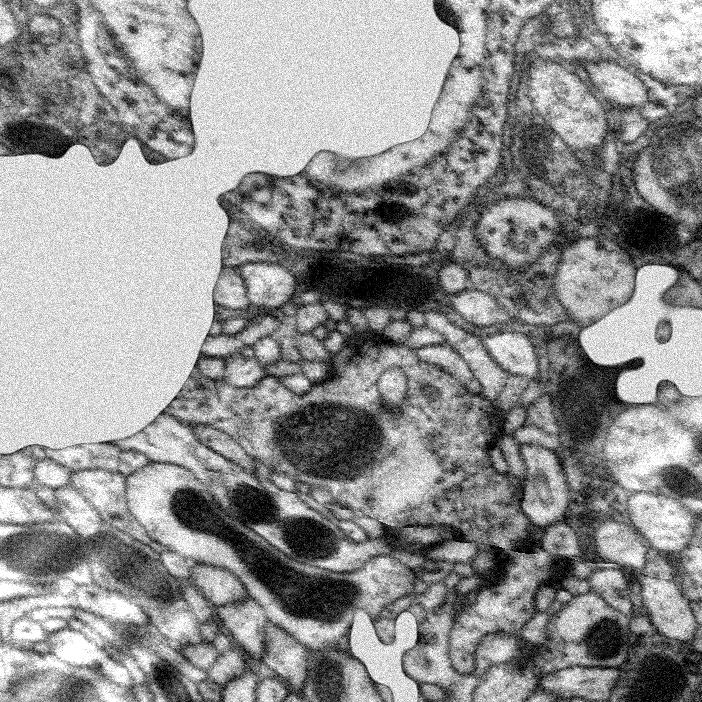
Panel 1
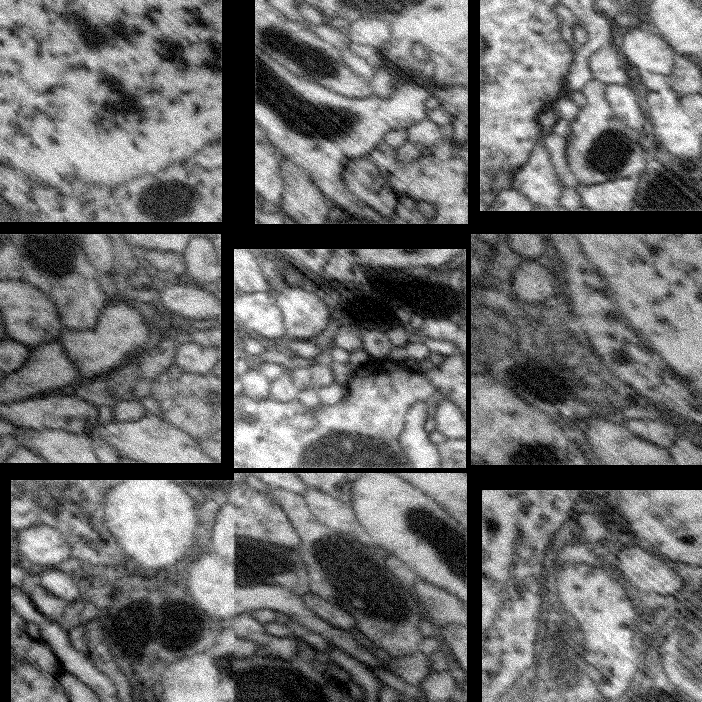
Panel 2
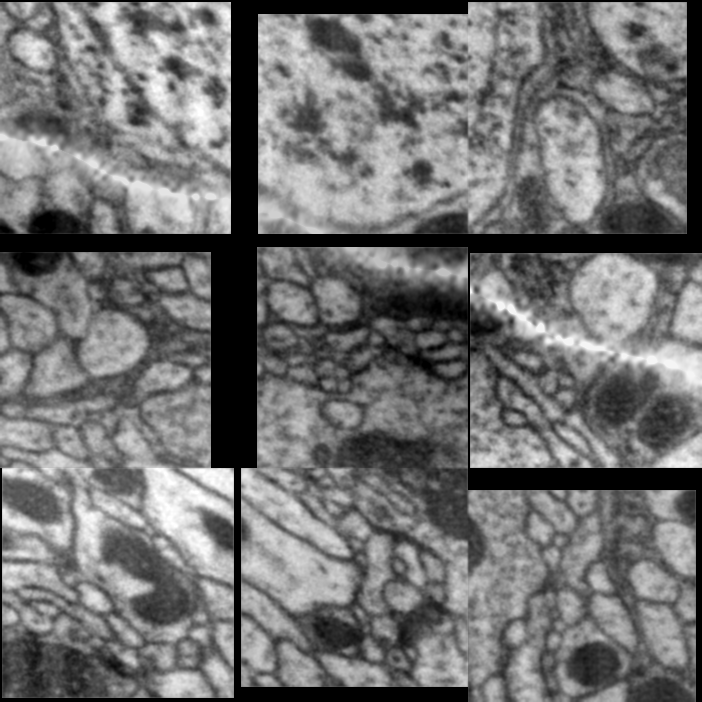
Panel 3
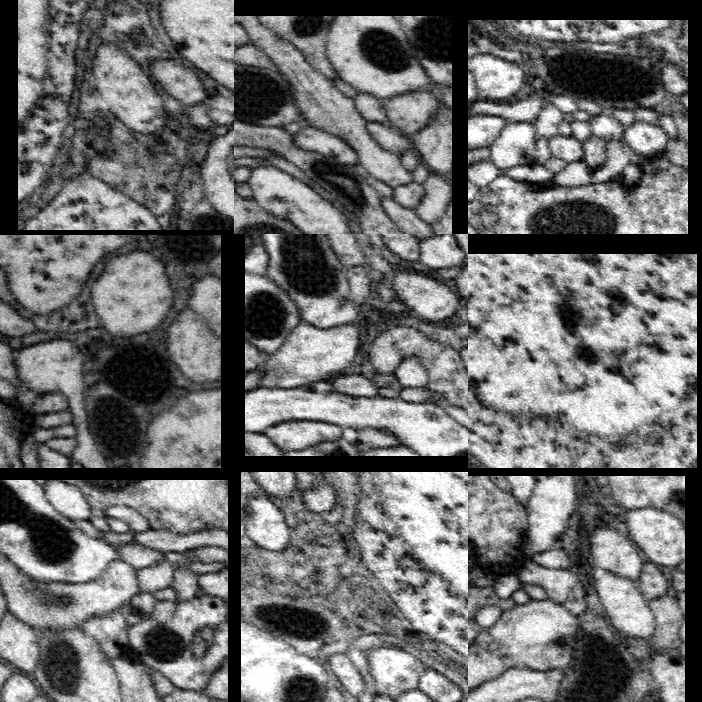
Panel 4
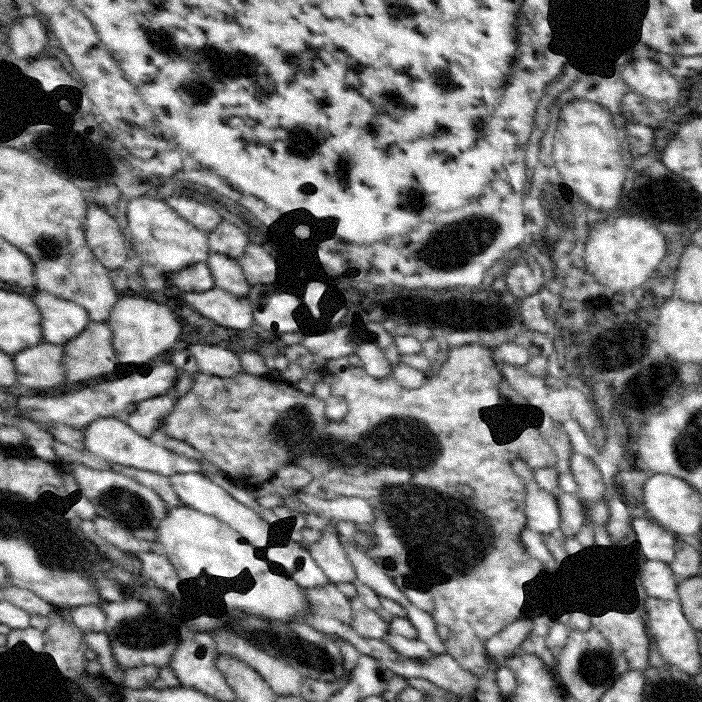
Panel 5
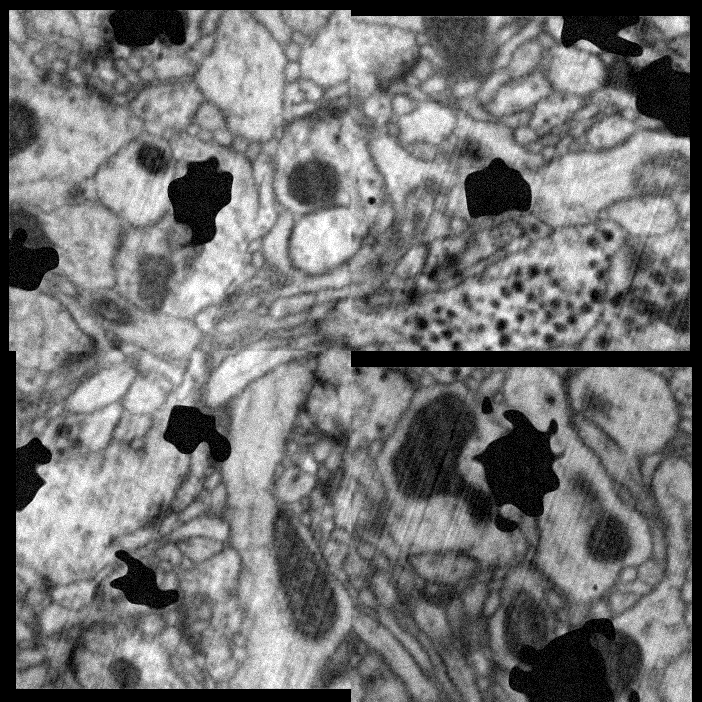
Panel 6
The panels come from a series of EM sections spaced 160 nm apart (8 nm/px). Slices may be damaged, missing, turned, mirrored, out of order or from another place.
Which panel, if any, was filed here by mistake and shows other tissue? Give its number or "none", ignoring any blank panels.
6

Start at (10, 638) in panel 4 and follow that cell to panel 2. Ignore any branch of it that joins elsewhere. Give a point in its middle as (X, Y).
(302, 199)

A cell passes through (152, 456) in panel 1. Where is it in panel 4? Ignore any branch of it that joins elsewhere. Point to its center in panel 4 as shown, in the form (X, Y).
(2, 510)

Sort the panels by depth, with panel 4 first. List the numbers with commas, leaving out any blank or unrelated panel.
4, 1, 2, 3, 5

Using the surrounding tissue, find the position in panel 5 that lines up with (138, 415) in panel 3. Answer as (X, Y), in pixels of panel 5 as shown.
(159, 414)

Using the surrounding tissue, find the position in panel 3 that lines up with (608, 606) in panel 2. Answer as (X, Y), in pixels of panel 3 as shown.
(577, 125)

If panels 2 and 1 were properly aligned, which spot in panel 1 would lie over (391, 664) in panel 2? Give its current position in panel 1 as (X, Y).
(169, 655)

